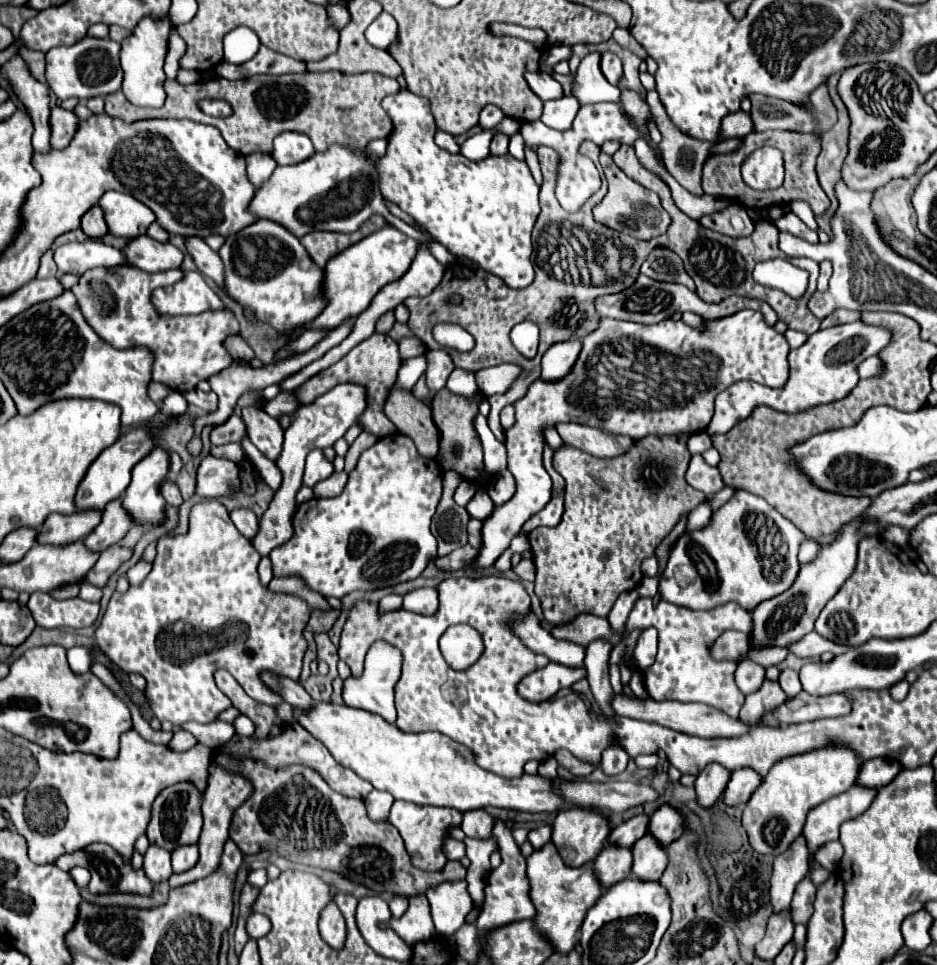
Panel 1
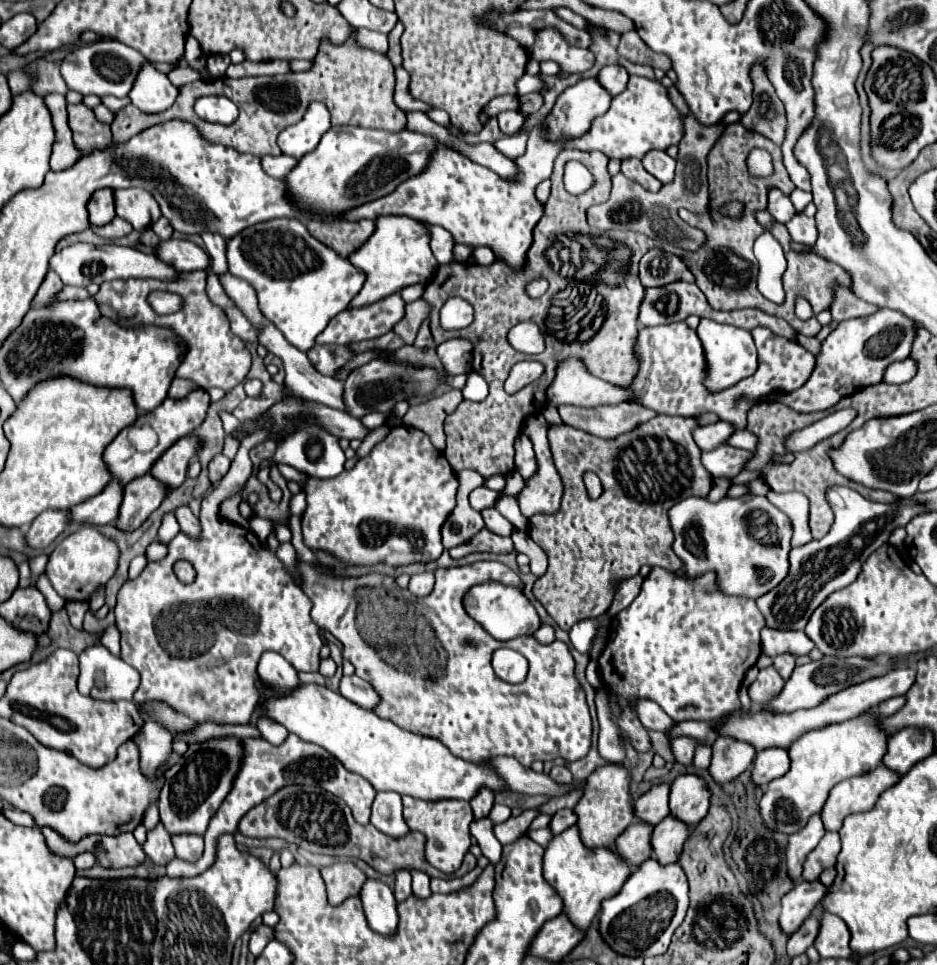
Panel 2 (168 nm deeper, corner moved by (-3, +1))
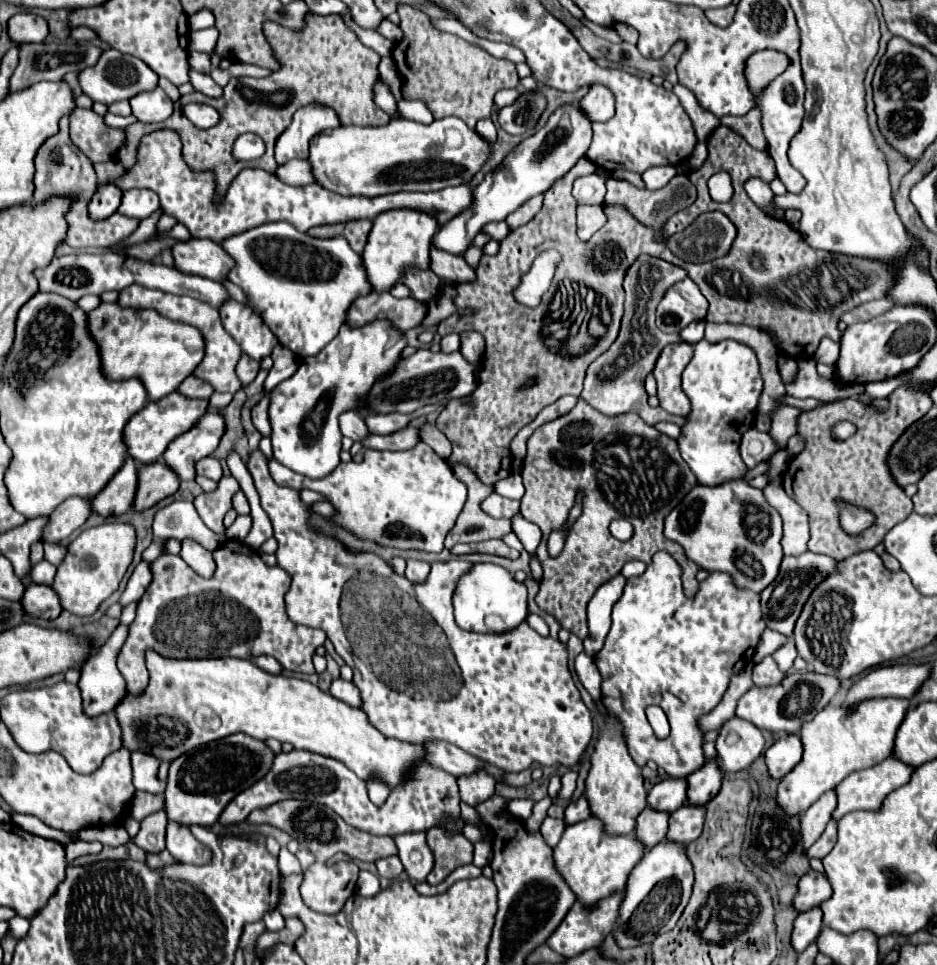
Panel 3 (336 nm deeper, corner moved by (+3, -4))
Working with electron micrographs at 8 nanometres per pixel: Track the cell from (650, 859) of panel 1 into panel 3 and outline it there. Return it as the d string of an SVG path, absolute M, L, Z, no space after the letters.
M684 804L680 810L672 812L670 818L670 828L668 828L668 840L684 842L690 844L702 834L704 826L704 816L706 816L706 806L694 806L694 804Z

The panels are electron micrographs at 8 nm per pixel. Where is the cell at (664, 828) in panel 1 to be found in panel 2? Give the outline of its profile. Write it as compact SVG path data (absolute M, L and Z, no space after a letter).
M680 775L670 785L670 815L684 825L696 827L708 813L710 793L696 775Z

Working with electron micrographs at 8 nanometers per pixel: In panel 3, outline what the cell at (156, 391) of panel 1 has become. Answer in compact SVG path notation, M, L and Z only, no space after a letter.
M188 376L188 378L180 384L178 392L184 394L184 396L190 396L190 398L210 398L212 392L214 392L214 388L208 386L208 382L196 378L196 376Z

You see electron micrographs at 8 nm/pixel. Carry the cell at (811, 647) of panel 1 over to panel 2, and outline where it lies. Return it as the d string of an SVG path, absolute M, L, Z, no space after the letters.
M770 627L762 629L762 651L768 657L776 657L780 653L792 653L800 657L808 655L814 647L814 641L810 641L804 631L778 631Z

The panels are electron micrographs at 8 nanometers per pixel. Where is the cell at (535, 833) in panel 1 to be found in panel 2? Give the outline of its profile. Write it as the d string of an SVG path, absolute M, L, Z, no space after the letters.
M562 809L558 813L552 815L550 819L550 829L552 829L552 835L558 835L562 833L564 829L572 827L576 823L576 817L574 817L574 811L572 809Z

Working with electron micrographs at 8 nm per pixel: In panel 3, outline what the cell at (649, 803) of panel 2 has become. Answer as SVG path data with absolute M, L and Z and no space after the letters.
M668 778L658 782L648 794L648 806L656 806L656 810L674 812L686 802L686 778Z

